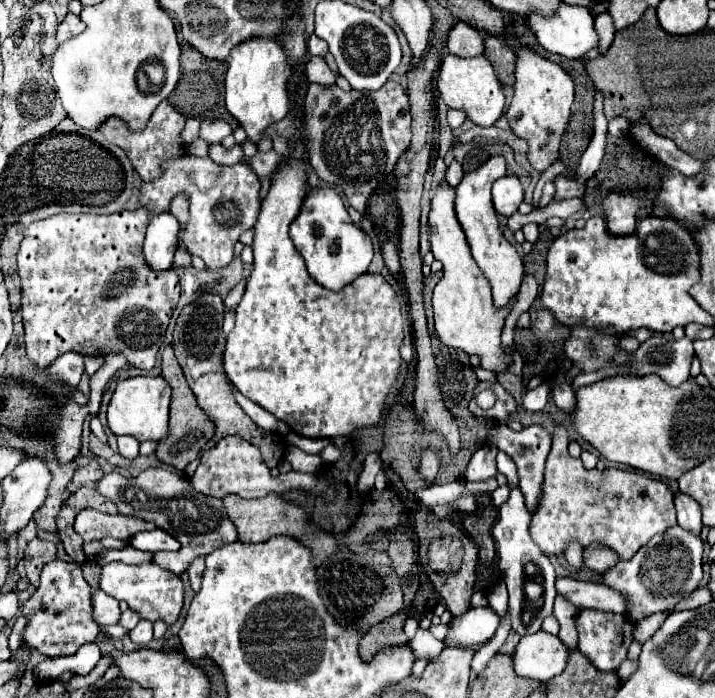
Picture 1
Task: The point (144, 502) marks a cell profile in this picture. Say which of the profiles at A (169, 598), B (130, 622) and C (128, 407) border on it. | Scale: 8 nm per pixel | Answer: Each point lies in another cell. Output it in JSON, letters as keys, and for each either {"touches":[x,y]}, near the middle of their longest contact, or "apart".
{"A":{"touches":[173,573]},"B":"apart","C":"apart"}

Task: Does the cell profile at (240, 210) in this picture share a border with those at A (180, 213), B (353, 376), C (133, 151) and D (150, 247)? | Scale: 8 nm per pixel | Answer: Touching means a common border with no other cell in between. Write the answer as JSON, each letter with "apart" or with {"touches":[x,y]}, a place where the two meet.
{"A":{"touches":[187,202]},"B":{"touches":[257,215]},"C":{"touches":[162,170]},"D":{"touches":[159,213]}}

